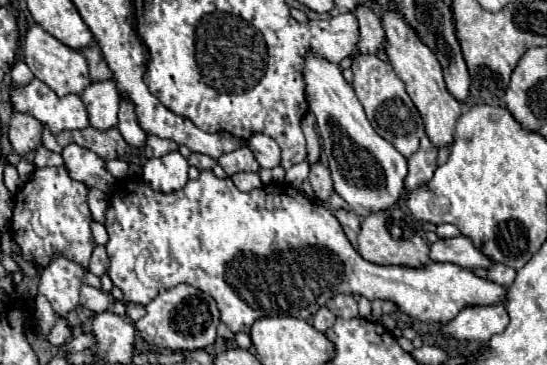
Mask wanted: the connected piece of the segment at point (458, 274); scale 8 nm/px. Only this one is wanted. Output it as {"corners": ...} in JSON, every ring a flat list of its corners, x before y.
{"corners":[[201,171,199,179,189,181,181,191,159,193,143,179,127,179,117,185,107,209,107,253,111,259,109,277,123,291,123,301,147,305,161,289,189,283,207,291,221,311,221,321,233,333,249,333,251,325,261,317,289,315,309,319,327,299,349,293,367,299,393,301,399,311,415,321,447,323,467,303,495,303,505,297,505,289,489,279,477,277,473,271,455,267,453,263,429,263,423,267,375,265,365,261,345,237,335,215,319,201,305,197,289,183,271,183,249,193,239,191,231,179,219,179,213,171]]}

